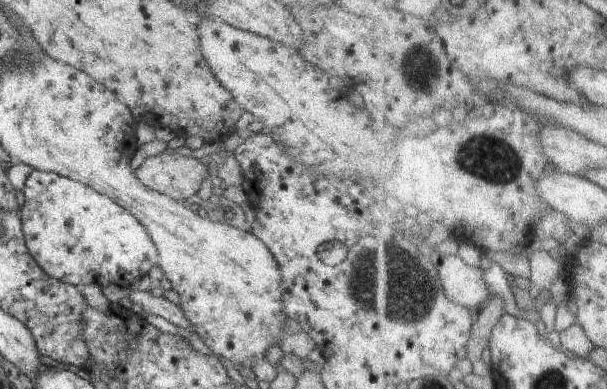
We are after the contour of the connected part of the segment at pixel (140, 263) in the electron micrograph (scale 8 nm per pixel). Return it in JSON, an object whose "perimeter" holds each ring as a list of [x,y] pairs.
{"perimeter":[[[33,170],[20,192],[25,201],[21,203],[19,215],[30,255],[55,280],[71,286],[98,283],[103,287],[115,283],[130,288],[134,281],[159,264],[160,256],[145,227],[129,211],[91,187],[54,172]]]}

